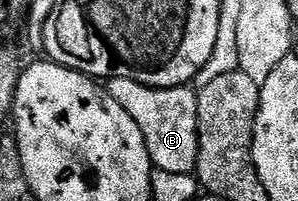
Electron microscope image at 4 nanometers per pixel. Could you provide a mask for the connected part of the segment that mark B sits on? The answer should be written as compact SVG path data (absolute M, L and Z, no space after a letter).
M109 78L105 89L112 99L132 115L140 135L144 135L146 150L154 169L194 173L198 164L198 95L193 88L147 89L132 79Z

